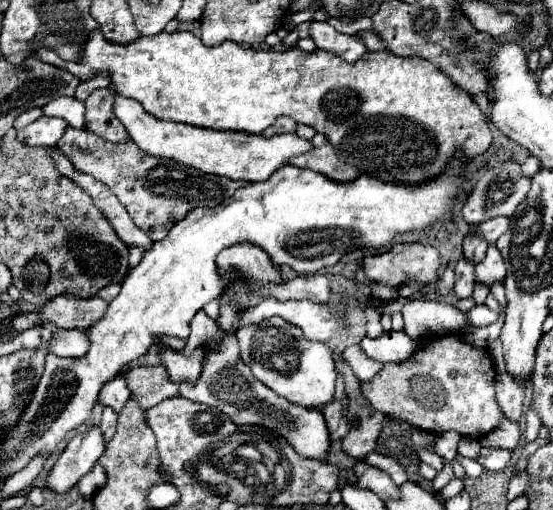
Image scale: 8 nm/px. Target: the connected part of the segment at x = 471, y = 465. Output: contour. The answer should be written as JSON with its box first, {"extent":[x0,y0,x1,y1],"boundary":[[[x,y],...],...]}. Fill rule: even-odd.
{"extent":[459,457,483,477],"boundary":[[[459,457],[459,463],[465,467],[465,473],[467,473],[467,477],[477,477],[477,475],[481,475],[481,471],[483,471],[483,467],[481,467],[477,461],[473,461],[473,459]]]}

